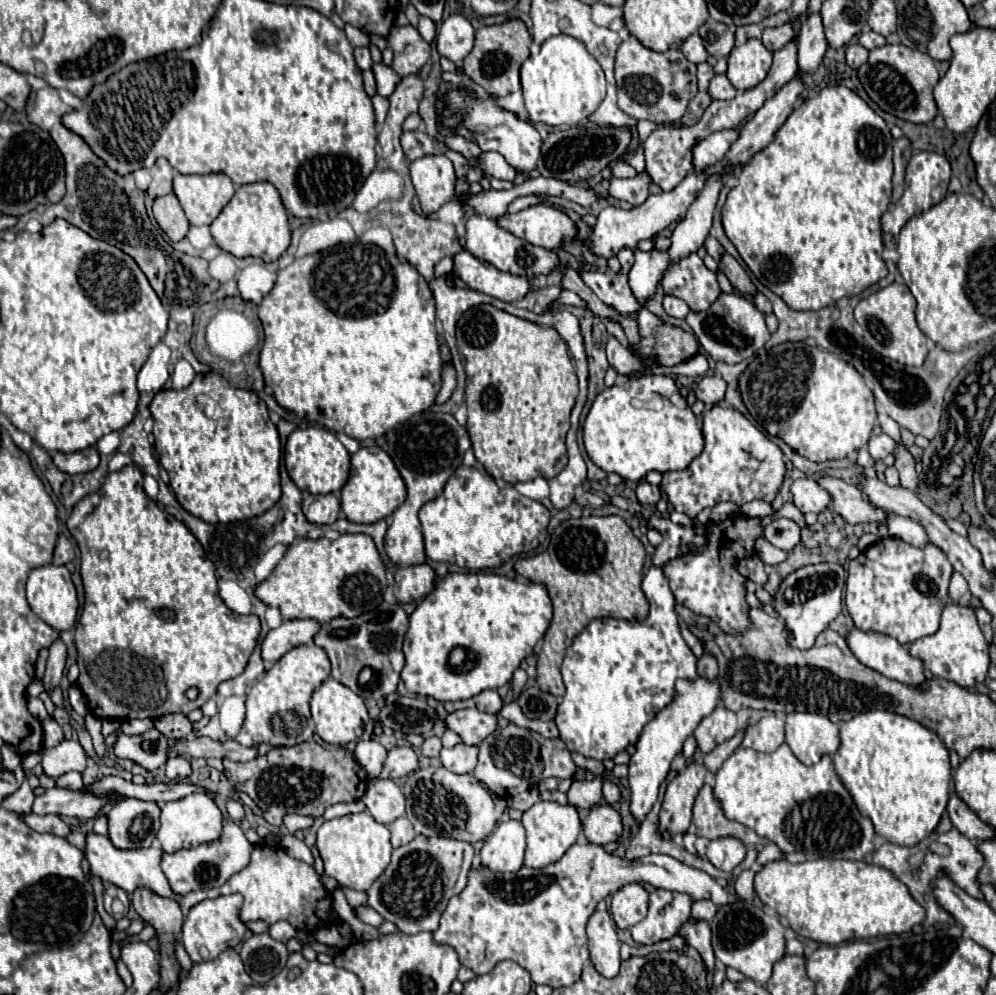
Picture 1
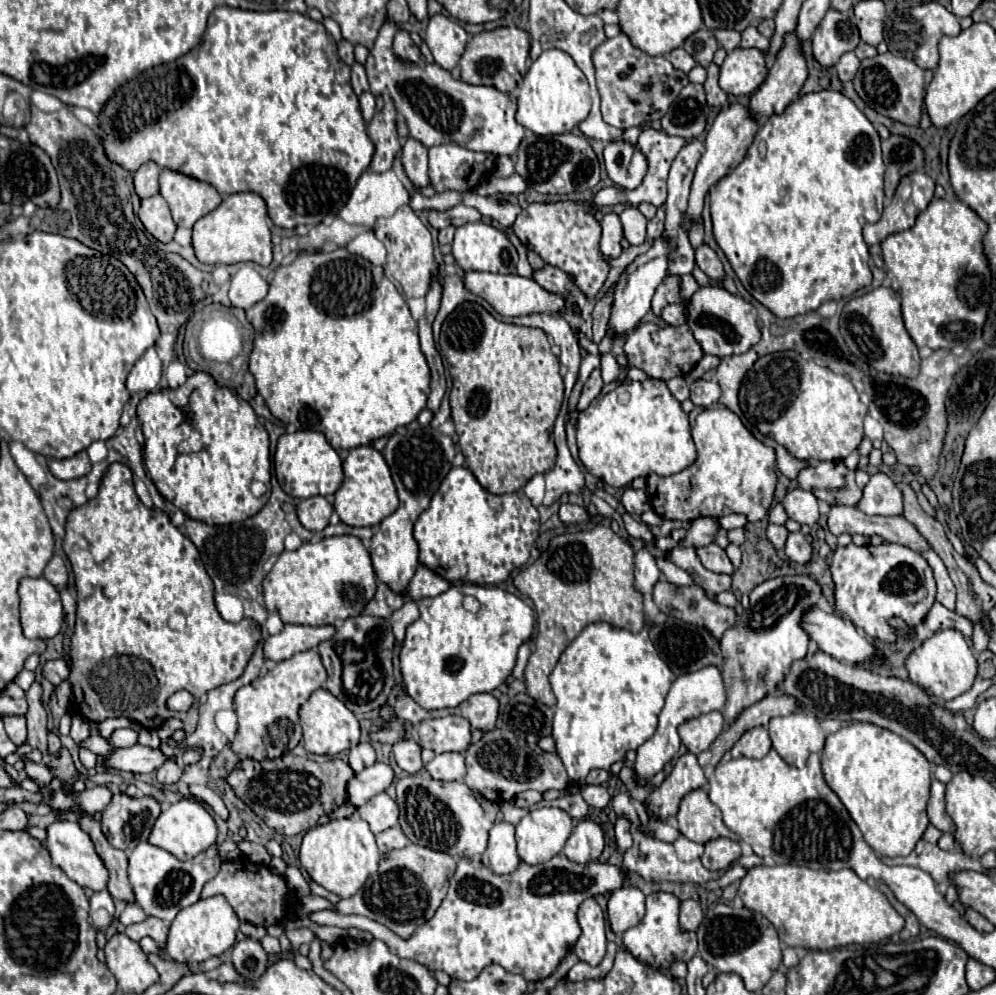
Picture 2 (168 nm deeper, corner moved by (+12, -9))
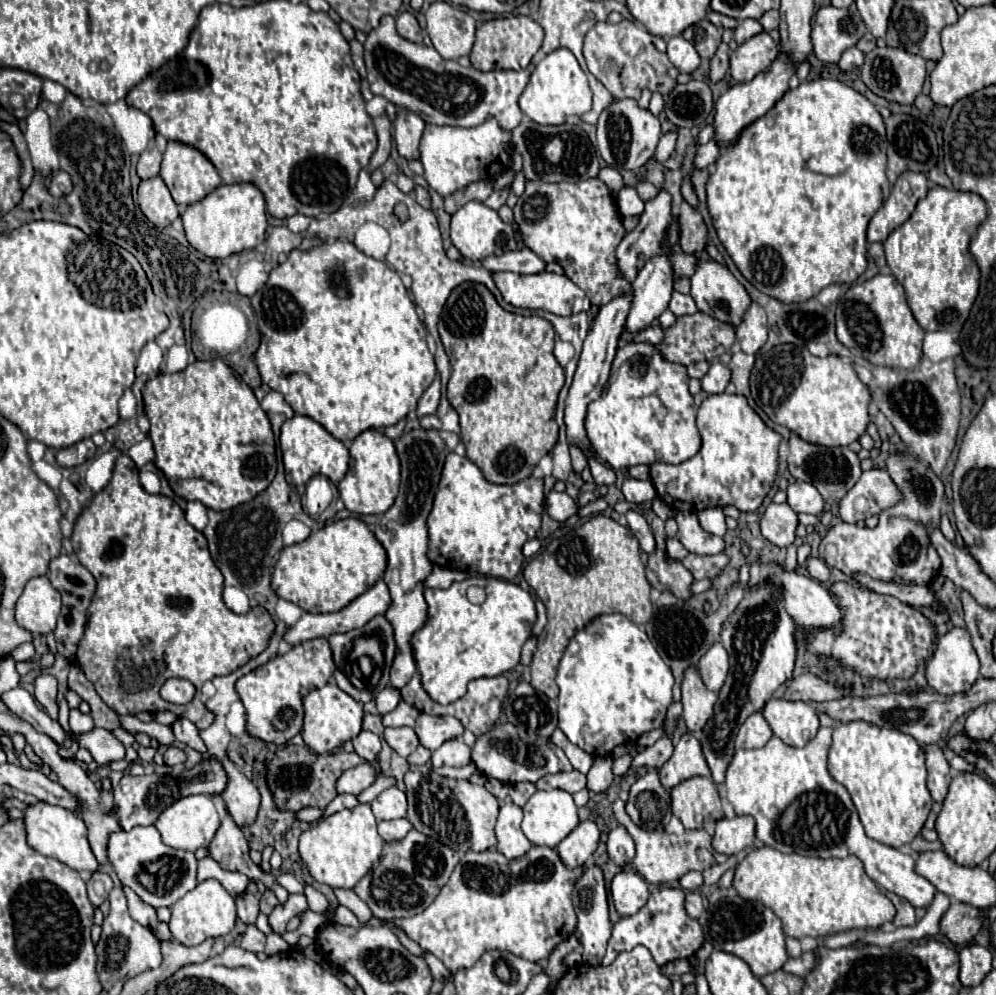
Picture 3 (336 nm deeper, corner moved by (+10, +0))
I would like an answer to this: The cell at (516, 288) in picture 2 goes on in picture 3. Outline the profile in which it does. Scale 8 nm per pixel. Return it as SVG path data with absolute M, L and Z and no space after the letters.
M492 272L492 278L494 278L494 284L498 286L502 298L516 308L530 308L530 310L542 308L542 310L558 314L558 316L570 316L570 314L586 312L590 308L588 296L568 276L560 276L560 274L552 274L552 272L532 274L532 276L518 276L514 272Z

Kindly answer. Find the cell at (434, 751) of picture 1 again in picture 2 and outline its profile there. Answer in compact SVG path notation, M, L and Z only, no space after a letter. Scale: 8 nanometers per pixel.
M402 739L402 741L394 743L392 753L394 753L394 759L396 759L398 767L404 769L406 773L418 773L418 771L422 769L420 747L416 745L416 741L412 741L412 739Z

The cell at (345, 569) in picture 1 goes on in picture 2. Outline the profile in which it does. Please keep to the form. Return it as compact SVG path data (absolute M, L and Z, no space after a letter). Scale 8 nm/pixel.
M336 535L336 537L326 537L318 543L304 543L296 551L282 551L262 585L264 585L266 609L278 613L284 623L320 627L320 625L334 625L340 619L344 621L348 617L358 617L364 605L376 593L376 573L372 567L370 553L366 551L366 547L358 537Z

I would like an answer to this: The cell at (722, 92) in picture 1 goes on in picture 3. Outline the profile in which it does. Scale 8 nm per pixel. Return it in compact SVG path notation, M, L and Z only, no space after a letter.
M720 44L716 54L710 58L710 80L720 82L728 72L728 44Z

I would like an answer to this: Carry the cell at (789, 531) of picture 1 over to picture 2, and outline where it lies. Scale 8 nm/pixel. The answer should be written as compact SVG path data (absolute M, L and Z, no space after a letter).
M770 523L768 529L766 529L766 537L774 545L774 549L784 549L784 543L786 543L786 537L788 537L788 529L784 525Z

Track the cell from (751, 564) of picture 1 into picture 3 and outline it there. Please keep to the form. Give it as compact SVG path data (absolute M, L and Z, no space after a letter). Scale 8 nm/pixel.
M676 512L674 520L678 522L678 540L684 544L688 552L694 554L720 554L724 552L726 544L722 538L712 536L704 532L698 524L698 518L694 512Z

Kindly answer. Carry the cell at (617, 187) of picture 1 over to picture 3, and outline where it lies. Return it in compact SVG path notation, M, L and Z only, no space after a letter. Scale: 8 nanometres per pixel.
M614 100L598 120L598 152L604 162L618 170L638 170L654 154L660 140L660 122L650 110L640 110L636 100Z

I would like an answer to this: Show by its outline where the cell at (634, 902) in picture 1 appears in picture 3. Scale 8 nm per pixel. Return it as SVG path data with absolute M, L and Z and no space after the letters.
M620 872L610 884L612 900L620 916L636 914L648 900L648 882L636 872Z

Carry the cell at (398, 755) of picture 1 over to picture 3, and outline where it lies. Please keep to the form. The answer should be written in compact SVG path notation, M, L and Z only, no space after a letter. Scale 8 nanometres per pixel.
M364 762L364 764L356 766L356 768L346 770L338 778L336 790L338 790L338 794L348 792L348 794L358 796L362 790L366 790L368 786L372 786L376 782L376 776L378 776L378 770L370 762Z

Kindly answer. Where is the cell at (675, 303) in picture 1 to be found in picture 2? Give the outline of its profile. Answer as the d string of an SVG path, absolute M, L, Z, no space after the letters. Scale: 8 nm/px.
M672 303L672 305L666 305L664 311L662 311L662 319L668 323L668 325L682 325L686 321L686 307L682 303Z

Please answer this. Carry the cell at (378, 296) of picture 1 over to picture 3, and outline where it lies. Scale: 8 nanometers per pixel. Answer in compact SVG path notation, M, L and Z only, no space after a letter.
M334 240L334 242L324 242L320 246L314 246L310 250L292 250L288 254L288 260L280 266L276 266L270 272L270 278L266 282L266 286L262 290L258 290L252 296L252 308L256 312L258 318L258 326L260 326L260 348L256 352L256 366L260 370L262 382L268 384L274 392L284 394L284 400L292 406L292 410L296 414L308 416L312 420L316 420L318 424L322 424L334 438L338 440L354 440L358 434L362 434L364 430L380 430L386 426L394 426L398 420L406 418L408 412L416 410L416 404L420 400L420 396L424 394L424 390L432 384L434 376L436 376L436 364L434 364L434 356L430 354L428 346L426 346L426 336L424 336L424 324L420 322L418 314L416 314L416 306L408 296L408 290L404 288L400 276L388 268L386 262L370 258L366 254L362 254L352 242L348 240Z

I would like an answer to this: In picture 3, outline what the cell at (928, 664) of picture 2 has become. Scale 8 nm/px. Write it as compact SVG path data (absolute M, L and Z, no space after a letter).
M952 628L944 636L940 636L936 642L934 654L926 662L928 686L938 694L948 694L948 696L966 692L976 682L978 672L980 672L980 662L970 644L970 634L966 632L966 628Z

